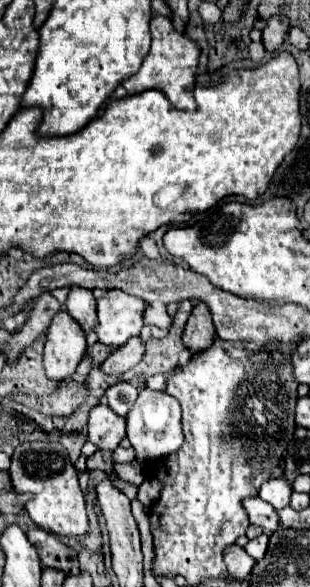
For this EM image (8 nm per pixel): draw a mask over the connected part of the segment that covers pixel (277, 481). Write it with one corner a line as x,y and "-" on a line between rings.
270,478
270,480
262,482
258,496
262,500
266,500
268,504
272,504
276,510
280,510
280,508
288,506
290,494
292,494
292,488
286,484
284,478

